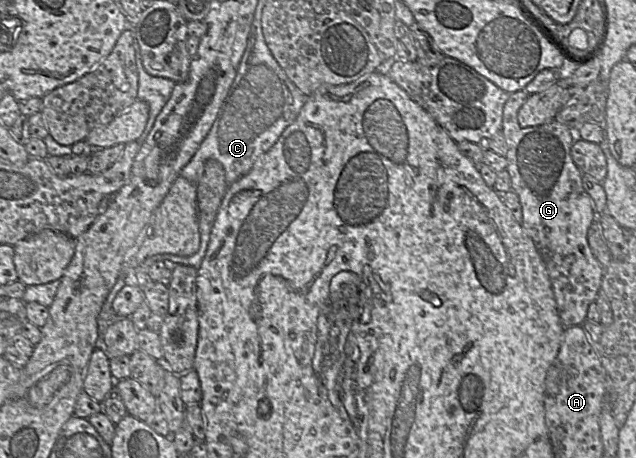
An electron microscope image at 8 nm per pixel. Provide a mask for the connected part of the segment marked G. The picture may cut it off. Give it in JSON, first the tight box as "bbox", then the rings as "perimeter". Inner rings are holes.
{"bbox":[502,90,604,327],"perimeter":[[[519,90],[511,93],[503,108],[502,130],[507,145],[507,171],[511,177],[512,190],[520,199],[523,212],[522,227],[533,240],[538,252],[545,262],[551,282],[559,317],[566,327],[581,326],[587,320],[587,312],[591,303],[599,294],[604,268],[594,256],[587,238],[588,229],[599,214],[594,203],[583,186],[583,174],[571,156],[571,146],[576,140],[583,140],[573,130],[556,119],[540,126],[521,127],[517,114],[526,102],[529,94]]]}

